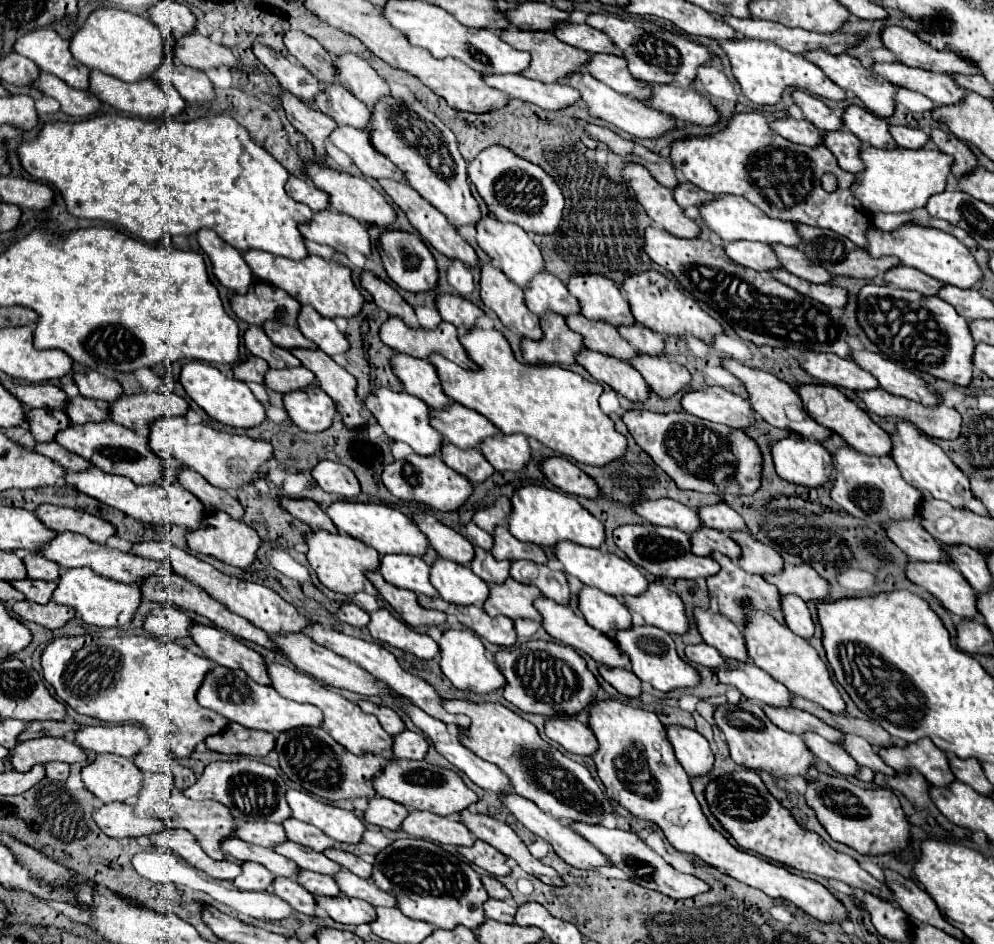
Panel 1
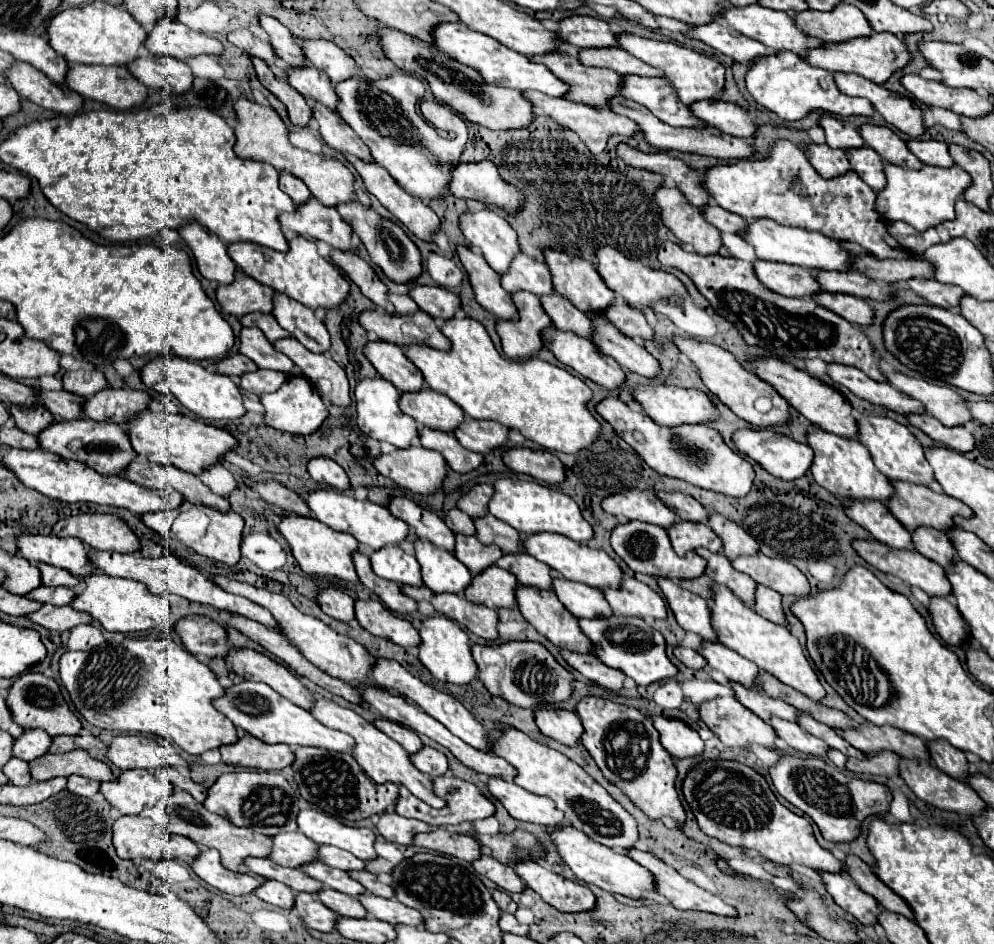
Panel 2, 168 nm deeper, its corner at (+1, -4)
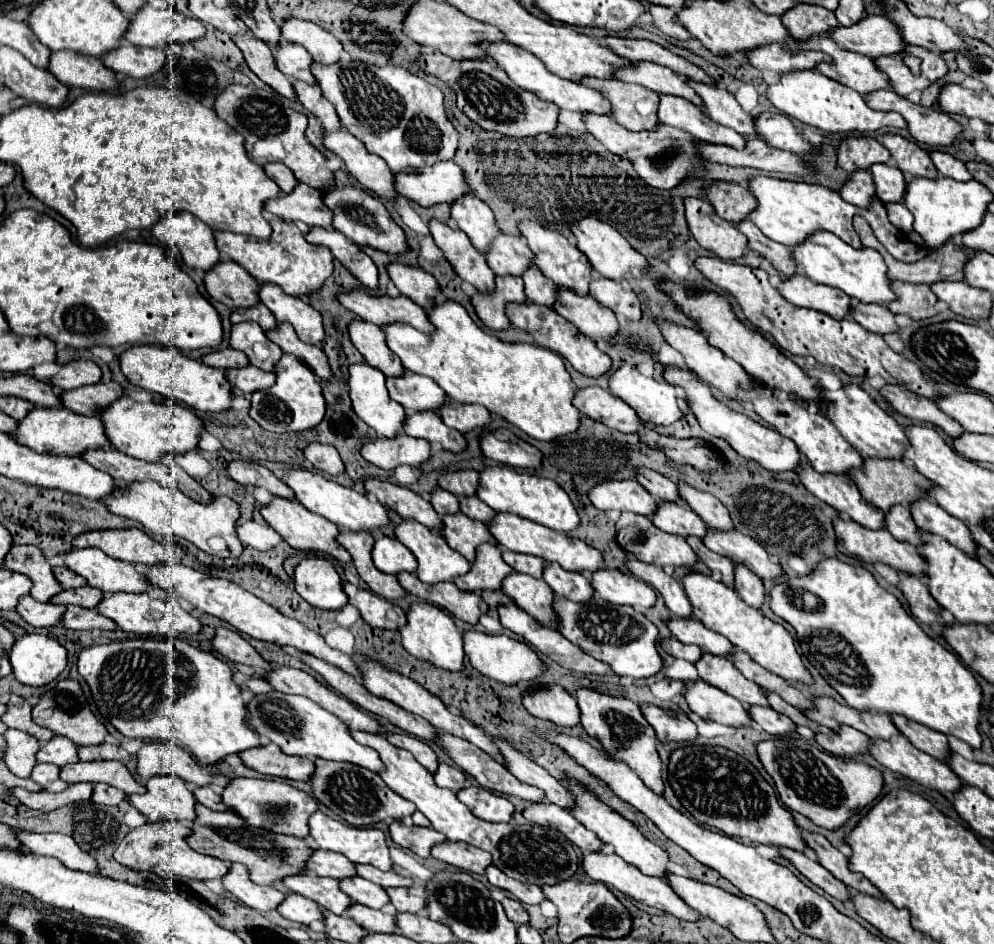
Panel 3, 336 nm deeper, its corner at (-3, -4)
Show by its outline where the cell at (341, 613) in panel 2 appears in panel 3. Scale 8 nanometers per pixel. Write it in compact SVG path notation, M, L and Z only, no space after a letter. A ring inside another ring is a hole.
M306 556L294 570L294 584L296 592L312 606L324 608L324 610L340 610L342 606L348 604L348 596L340 588L340 576L334 570L334 566L322 558L322 556Z

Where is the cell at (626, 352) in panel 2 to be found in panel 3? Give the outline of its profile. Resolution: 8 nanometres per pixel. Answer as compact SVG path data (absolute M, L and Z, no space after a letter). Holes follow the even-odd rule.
M558 286L554 310L578 326L592 340L606 340L618 332L618 320L612 310L596 304L592 296L578 296L570 288Z

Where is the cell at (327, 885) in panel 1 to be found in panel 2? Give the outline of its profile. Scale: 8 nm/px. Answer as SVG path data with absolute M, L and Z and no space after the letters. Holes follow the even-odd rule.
M324 888L320 892L316 892L316 898L320 902L324 902L328 908L332 908L336 914L340 916L350 916L350 918L366 918L366 910L362 908L362 904L342 892L336 892L332 888Z

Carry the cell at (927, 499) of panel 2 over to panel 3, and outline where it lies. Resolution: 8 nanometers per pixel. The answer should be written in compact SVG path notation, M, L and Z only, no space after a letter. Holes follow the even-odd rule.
M864 458L864 464L860 468L852 469L848 476L856 482L856 486L860 488L860 494L884 512L888 512L894 504L908 506L910 500L926 498L926 488L930 488L930 482L924 476L920 476L920 472L916 472L914 466L910 466L902 460Z

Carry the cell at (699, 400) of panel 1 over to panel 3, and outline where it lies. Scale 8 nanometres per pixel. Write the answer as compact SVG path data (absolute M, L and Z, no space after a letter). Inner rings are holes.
M624 364L620 366L608 380L608 388L610 394L618 396L620 400L624 400L630 408L636 410L638 418L644 422L652 422L658 426L670 426L676 420L680 420L686 412L688 412L688 404L684 398L676 398L676 388L666 384L666 382L656 382L654 378L642 376L634 366Z

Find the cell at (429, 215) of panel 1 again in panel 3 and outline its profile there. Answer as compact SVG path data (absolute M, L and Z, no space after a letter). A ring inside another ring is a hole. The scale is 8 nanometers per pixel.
M340 128L334 132L322 132L322 144L346 162L348 172L364 188L376 192L378 196L384 196L386 200L398 198L398 194L394 192L394 176L388 164L384 164L380 156L370 154L366 146L348 130Z

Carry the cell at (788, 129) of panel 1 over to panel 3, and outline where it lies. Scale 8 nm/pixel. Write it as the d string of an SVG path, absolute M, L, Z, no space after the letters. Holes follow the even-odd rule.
M860 170L860 172L852 172L850 180L844 184L844 188L840 190L840 196L860 208L870 208L872 200L876 198L876 190L874 190L874 180L868 172Z

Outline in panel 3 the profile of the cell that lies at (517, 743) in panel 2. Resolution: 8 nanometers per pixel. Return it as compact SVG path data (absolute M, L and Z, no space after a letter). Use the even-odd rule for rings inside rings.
M570 780L568 790L570 790L570 794L572 794L574 800L576 800L576 806L570 810L572 816L576 816L584 826L588 826L604 844L608 844L608 846L610 846L618 856L622 856L628 864L640 868L640 872L650 874L650 876L658 876L658 878L666 878L666 874L668 874L668 862L670 862L668 852L664 852L662 848L658 848L656 844L652 844L650 840L646 840L646 838L640 834L640 830L638 830L632 822L628 822L628 820L624 820L622 816L618 816L616 812L612 812L612 810L610 810L606 804L602 804L594 794L590 794L588 790L584 790L576 780Z

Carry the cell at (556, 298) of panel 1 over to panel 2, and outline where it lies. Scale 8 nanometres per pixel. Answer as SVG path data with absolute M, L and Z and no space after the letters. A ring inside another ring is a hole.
M518 254L510 266L510 270L502 276L502 288L506 292L532 292L536 296L554 294L548 266L528 258L526 254Z

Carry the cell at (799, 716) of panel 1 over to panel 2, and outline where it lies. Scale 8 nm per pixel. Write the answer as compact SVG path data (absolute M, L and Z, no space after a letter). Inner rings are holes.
M732 684L734 692L736 692L736 698L746 706L750 708L756 716L760 716L762 720L770 720L772 716L780 716L784 720L790 720L790 722L798 722L798 718L802 716L800 710L788 706L786 702L782 700L774 700L770 696L766 696L762 690L748 690L740 684Z

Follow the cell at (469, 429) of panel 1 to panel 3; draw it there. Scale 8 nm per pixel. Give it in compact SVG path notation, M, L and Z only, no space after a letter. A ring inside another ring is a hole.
M404 372L400 378L386 378L390 398L402 404L408 412L438 410L446 402L446 394L434 380L414 372Z

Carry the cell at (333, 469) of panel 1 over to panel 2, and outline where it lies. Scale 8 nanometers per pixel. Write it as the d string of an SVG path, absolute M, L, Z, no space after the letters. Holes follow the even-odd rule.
M314 458L308 462L308 472L314 482L324 482L330 488L336 488L340 492L350 488L350 478L344 472L340 464L336 464L330 458Z

